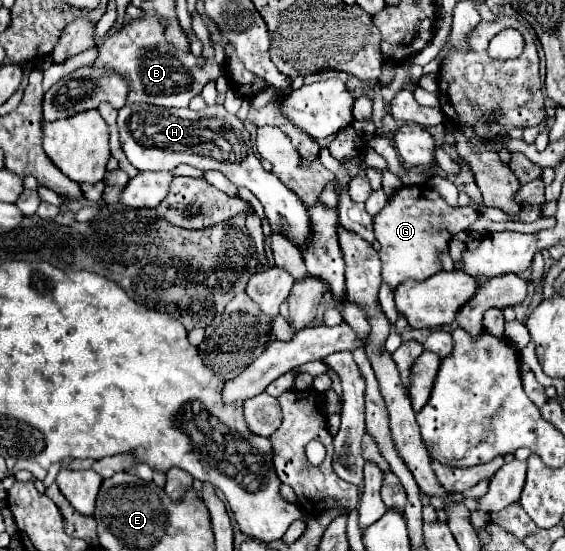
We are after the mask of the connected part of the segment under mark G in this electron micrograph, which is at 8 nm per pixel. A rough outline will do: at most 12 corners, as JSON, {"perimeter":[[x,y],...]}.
{"perimeter":[[403,186],[373,220],[395,288],[439,272],[439,246],[477,220]]}

